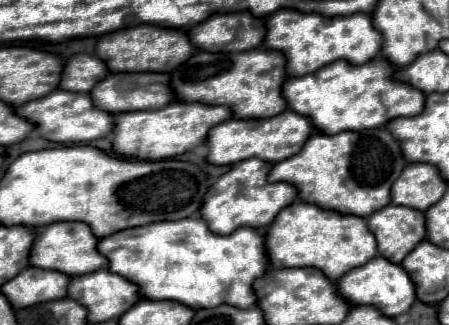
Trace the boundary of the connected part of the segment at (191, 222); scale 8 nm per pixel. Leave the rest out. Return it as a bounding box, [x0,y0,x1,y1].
[96,217,268,309]

